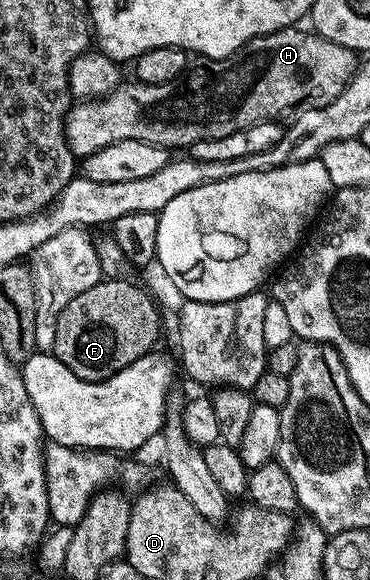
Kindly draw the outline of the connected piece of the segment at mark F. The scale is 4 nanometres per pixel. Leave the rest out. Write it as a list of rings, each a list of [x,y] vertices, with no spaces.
[[[101,278],[86,293],[78,293],[62,309],[52,351],[72,372],[83,379],[108,379],[126,369],[138,357],[157,346],[160,311],[156,303],[131,278]]]

